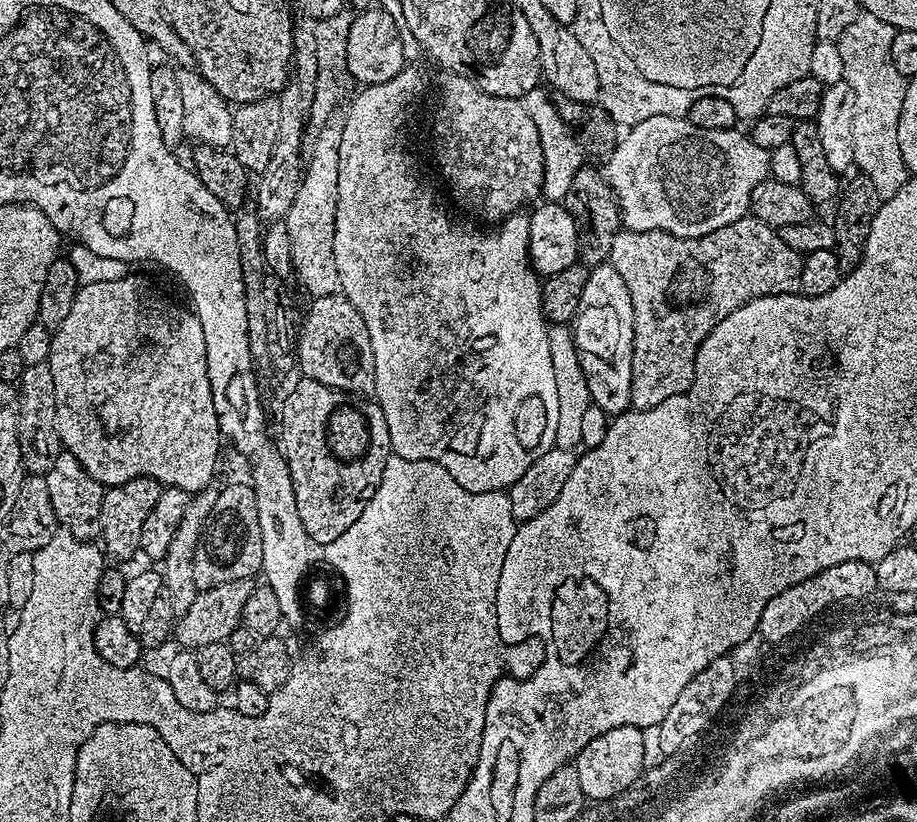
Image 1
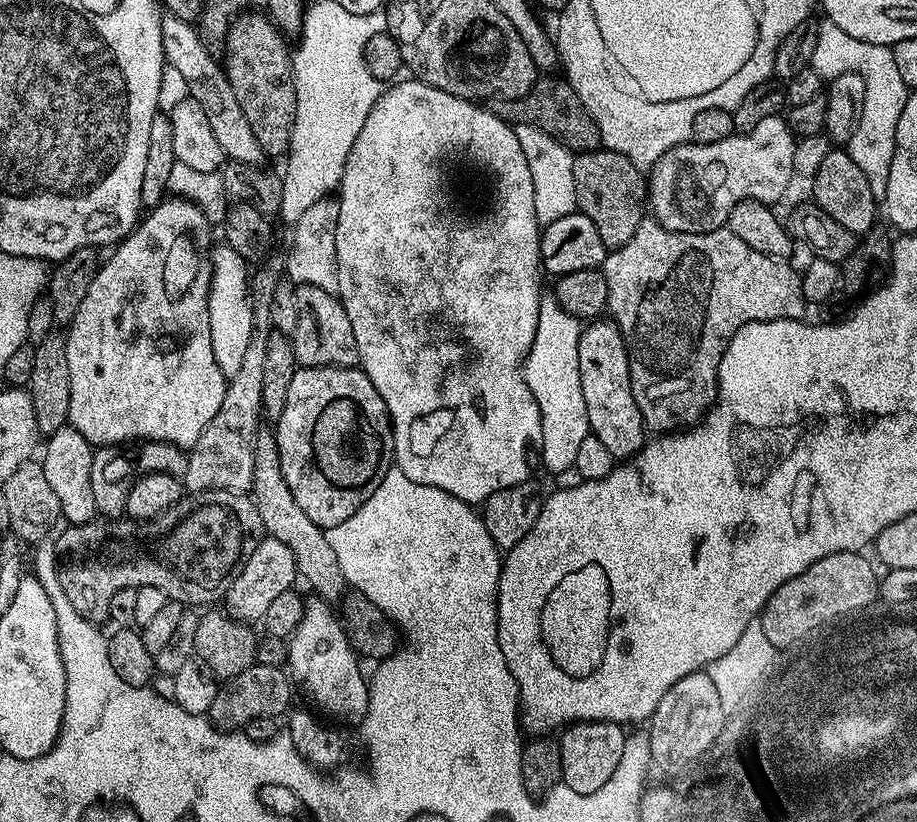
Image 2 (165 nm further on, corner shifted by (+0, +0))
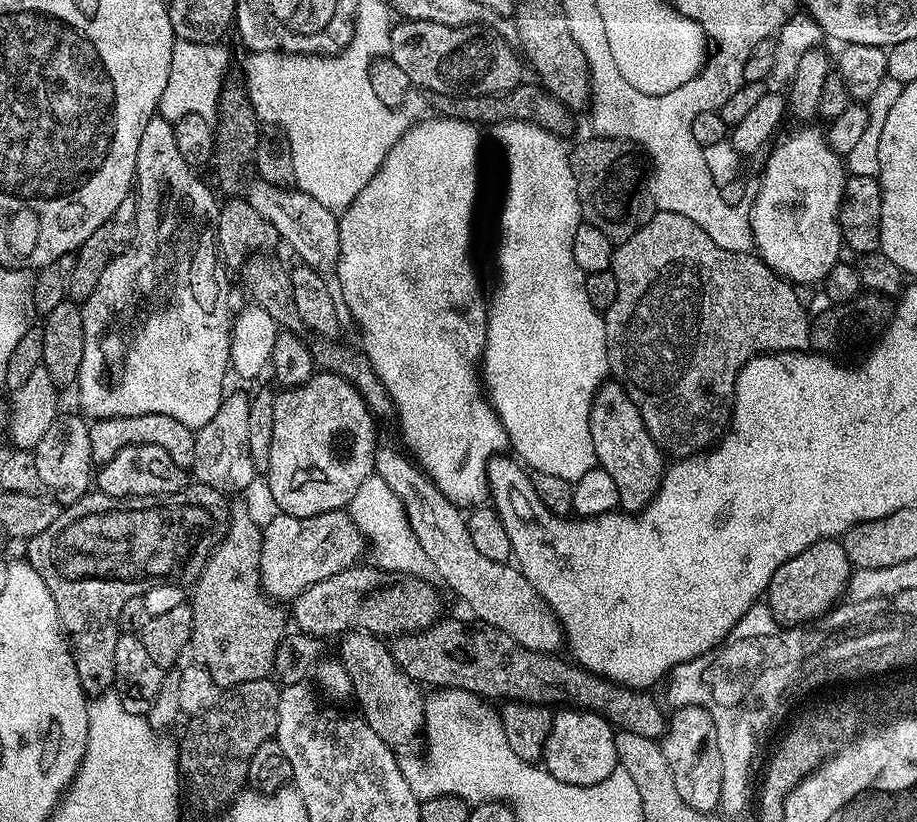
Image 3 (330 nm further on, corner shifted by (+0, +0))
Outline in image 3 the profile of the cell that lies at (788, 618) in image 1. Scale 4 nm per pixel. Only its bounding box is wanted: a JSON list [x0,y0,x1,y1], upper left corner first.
[766,539,853,626]

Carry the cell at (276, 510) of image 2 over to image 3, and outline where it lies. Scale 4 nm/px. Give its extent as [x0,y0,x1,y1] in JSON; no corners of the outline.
[338,630,425,748]

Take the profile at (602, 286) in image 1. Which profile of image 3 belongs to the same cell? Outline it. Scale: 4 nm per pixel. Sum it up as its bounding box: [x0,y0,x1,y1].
[590,382,666,514]

